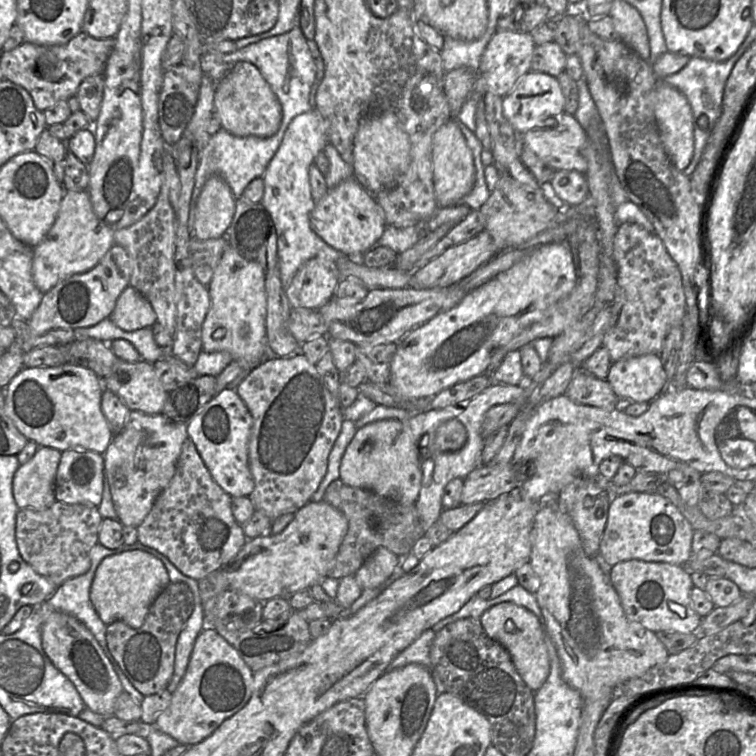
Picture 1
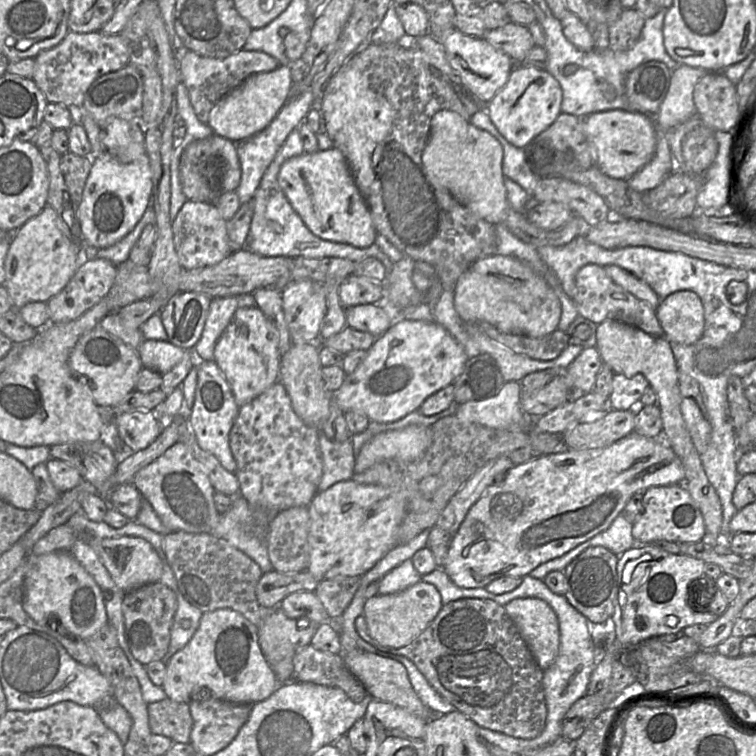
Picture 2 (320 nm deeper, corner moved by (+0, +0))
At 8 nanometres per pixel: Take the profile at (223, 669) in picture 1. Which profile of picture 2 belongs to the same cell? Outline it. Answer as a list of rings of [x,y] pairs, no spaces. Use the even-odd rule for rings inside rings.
[[[221,608],[205,612],[190,641],[166,663],[162,688],[168,699],[187,703],[195,688],[207,687],[211,697],[240,704],[267,699],[279,682],[258,644],[258,628],[242,614]]]

